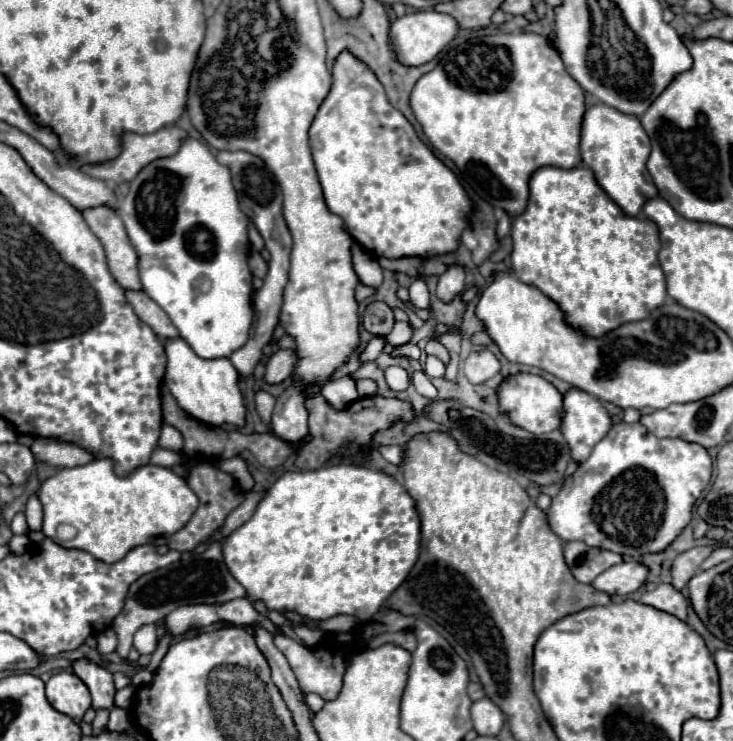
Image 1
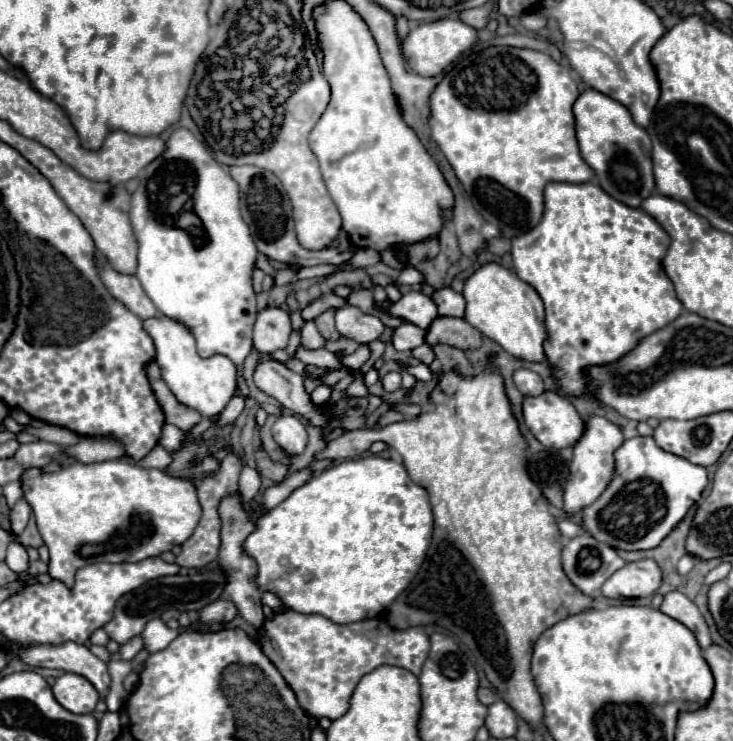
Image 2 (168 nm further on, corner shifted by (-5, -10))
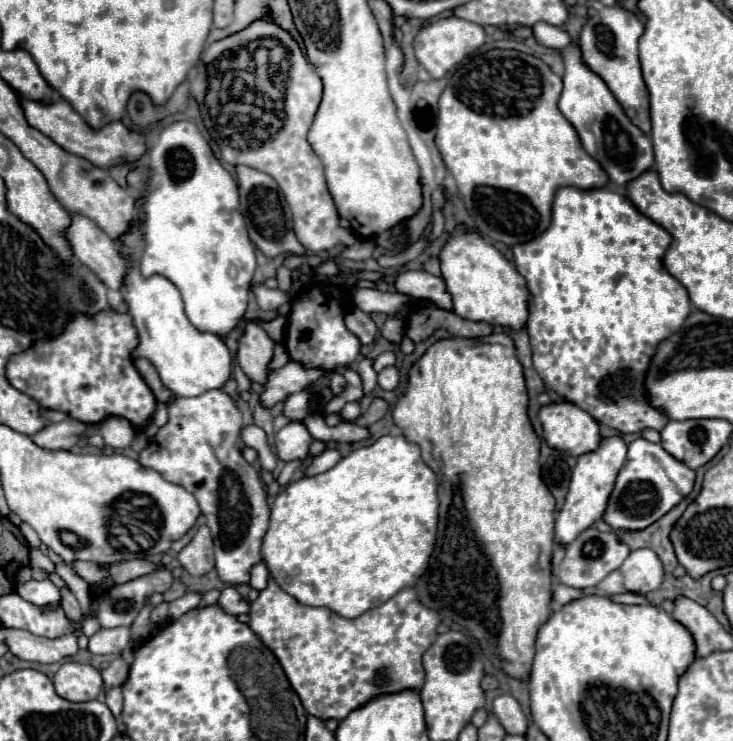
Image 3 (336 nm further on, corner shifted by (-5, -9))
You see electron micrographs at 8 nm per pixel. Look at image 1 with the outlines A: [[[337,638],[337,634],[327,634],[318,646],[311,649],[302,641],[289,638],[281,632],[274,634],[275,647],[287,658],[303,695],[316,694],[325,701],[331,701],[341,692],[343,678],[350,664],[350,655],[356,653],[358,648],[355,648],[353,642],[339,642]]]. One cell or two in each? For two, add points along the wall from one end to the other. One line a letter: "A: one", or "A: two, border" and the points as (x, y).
A: one

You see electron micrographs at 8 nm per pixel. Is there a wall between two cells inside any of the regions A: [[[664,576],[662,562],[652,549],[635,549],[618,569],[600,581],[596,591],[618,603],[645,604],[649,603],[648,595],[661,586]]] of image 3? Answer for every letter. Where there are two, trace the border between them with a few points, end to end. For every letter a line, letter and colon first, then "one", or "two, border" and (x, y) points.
A: two, border (609, 596), (627, 591), (647, 596)

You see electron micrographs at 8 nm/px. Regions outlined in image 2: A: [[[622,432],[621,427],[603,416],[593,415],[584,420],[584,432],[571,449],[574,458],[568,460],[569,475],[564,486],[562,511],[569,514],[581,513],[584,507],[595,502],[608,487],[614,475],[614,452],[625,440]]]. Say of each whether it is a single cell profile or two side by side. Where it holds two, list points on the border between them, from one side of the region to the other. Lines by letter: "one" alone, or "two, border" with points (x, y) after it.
A: one

